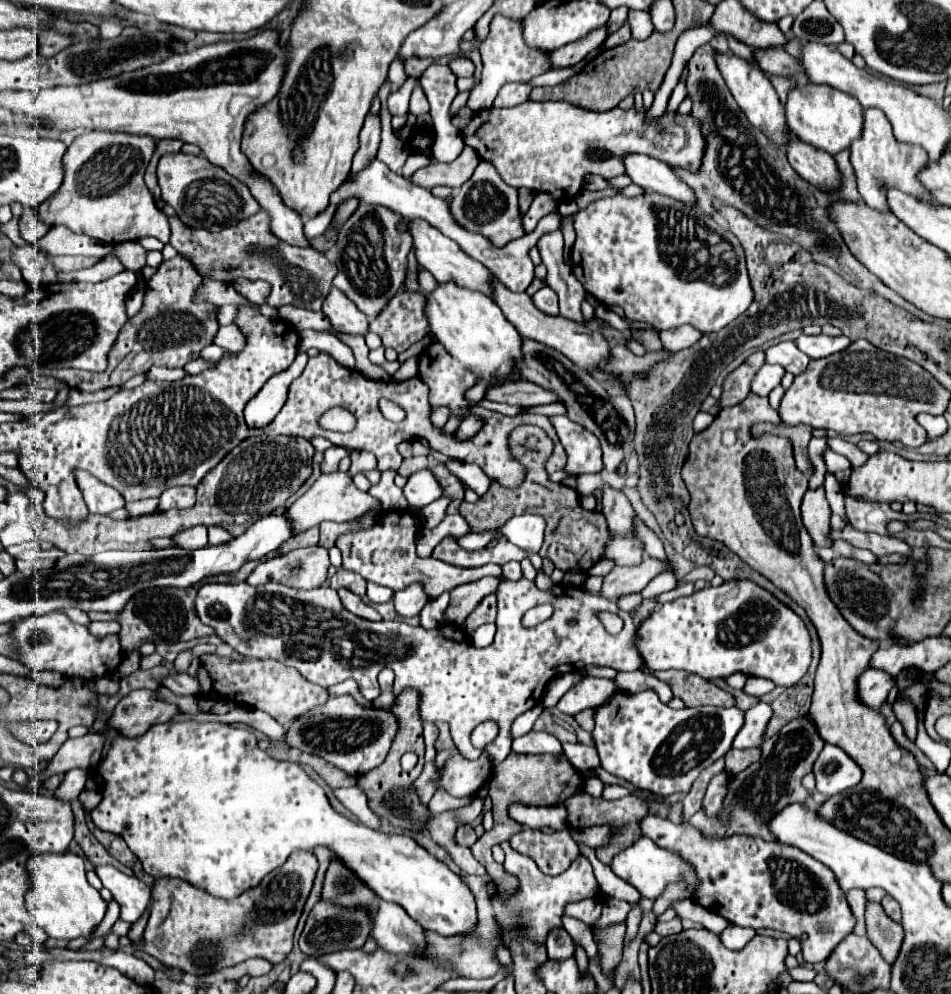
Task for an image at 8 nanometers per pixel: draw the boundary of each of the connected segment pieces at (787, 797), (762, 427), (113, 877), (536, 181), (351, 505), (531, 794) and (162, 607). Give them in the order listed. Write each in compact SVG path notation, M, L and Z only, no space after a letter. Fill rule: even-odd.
M806 716L792 720L776 736L772 736L764 742L762 756L758 762L754 762L752 766L748 766L746 770L742 770L740 774L736 774L732 778L728 802L726 802L726 806L730 806L730 808L724 810L730 816L728 826L712 826L712 822L708 822L708 818L704 818L704 810L698 810L690 818L690 824L696 830L702 830L702 834L712 834L712 830L716 830L716 828L720 828L720 830L730 828L732 834L760 836L764 840L776 842L772 838L772 834L768 834L768 830L764 830L764 822L772 814L776 814L776 810L782 810L784 806L788 806L792 802L806 804L808 790L800 784L800 780L808 772L812 772L814 760L818 758L822 748L824 748L824 740L820 740L816 730L812 730L812 722L808 722Z
M756 424L752 426L752 434L754 436L762 436L762 434L776 434L776 436L784 436L790 440L792 448L794 448L794 460L796 466L810 476L814 472L814 468L810 468L808 462L808 442L812 438L812 430L808 426L786 426L786 424Z
M110 864L96 866L96 874L102 880L104 888L108 888L114 900L120 904L120 918L130 924L136 922L150 904L150 886L146 886L136 876L128 876L116 870Z
M524 102L510 108L488 108L472 114L468 124L460 130L466 146L478 150L478 156L490 162L502 180L512 188L530 188L534 192L552 194L558 200L574 198L584 182L584 174L600 174L604 178L616 178L624 174L624 166L620 166L620 154L638 152L668 162L672 166L692 168L700 166L700 158L704 152L704 138L700 134L700 124L692 116L664 114L654 122L644 120L644 112L638 114L634 108L620 110L612 108L608 112L594 112L580 108L570 102Z
M332 472L332 474L322 474L304 496L300 496L292 506L288 506L288 516L294 524L294 530L304 532L312 526L318 526L324 520L348 522L348 520L362 518L362 516L370 514L372 510L380 510L380 508L382 508L380 500L376 500L374 496L370 496L366 492L360 492L354 486L352 476L348 472Z
M510 752L508 758L500 766L494 768L494 778L492 778L494 828L490 832L486 832L482 838L478 838L478 842L470 850L472 850L474 858L486 868L486 872L498 882L502 892L514 892L516 878L510 878L508 874L504 874L502 864L494 862L490 848L496 842L508 840L510 836L514 836L516 832L522 830L522 826L518 822L512 822L512 818L508 818L508 806L512 802L524 802L524 804L534 804L534 806L562 804L566 798L576 794L576 790L580 790L580 786L584 788L584 780L578 774L578 770L568 762L566 756L554 758L552 754L516 754L516 752Z
M198 584L186 588L148 588L144 592L134 594L128 604L122 608L122 612L92 612L90 618L92 620L116 620L120 622L122 630L120 630L120 644L124 652L132 652L138 650L144 642L184 642L184 640L194 640L194 638L202 638L202 636L210 636L214 634L214 630L210 626L204 626L200 622L200 618L196 618L194 612L194 596L196 596Z

